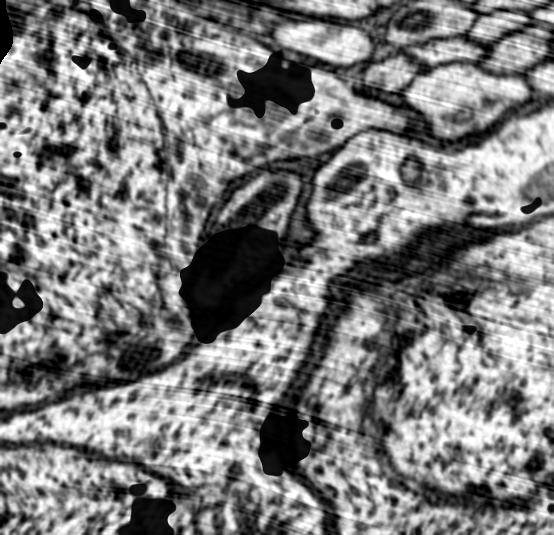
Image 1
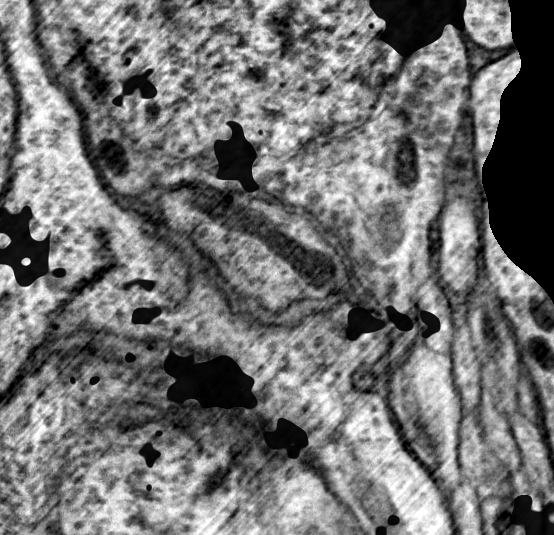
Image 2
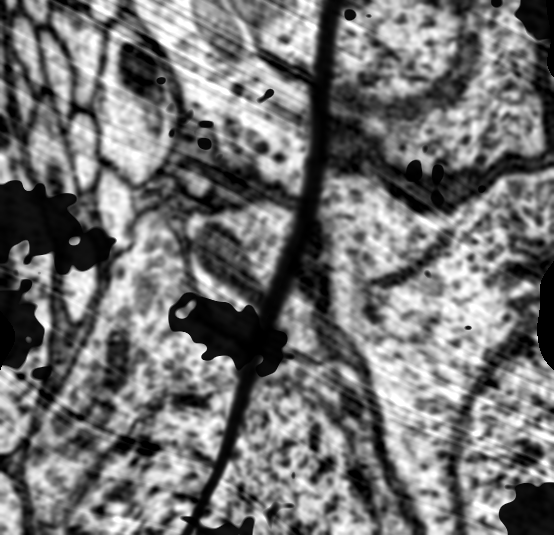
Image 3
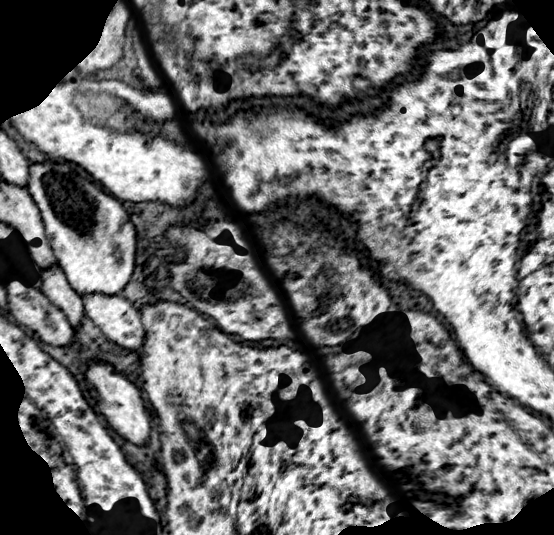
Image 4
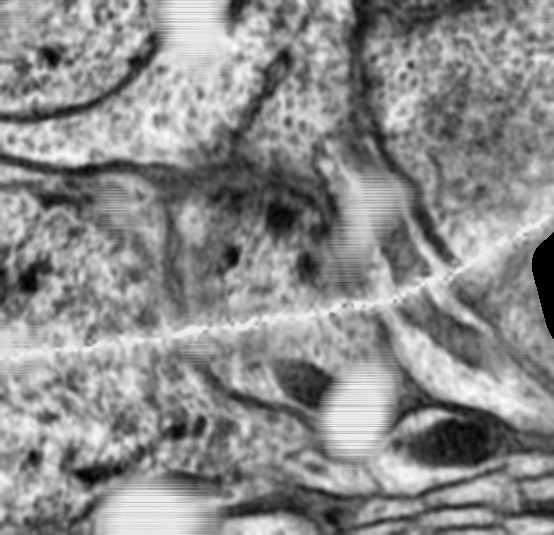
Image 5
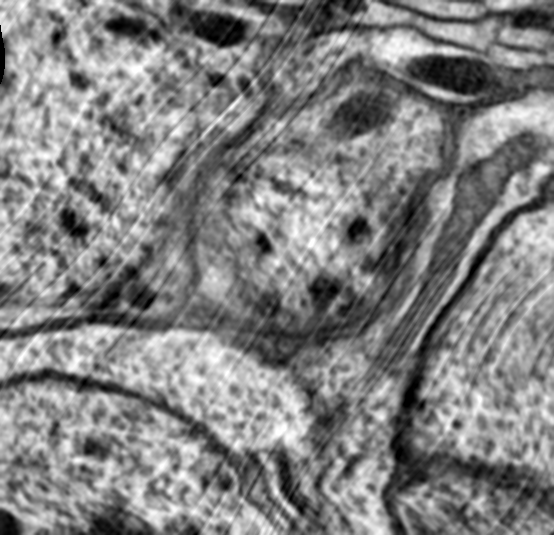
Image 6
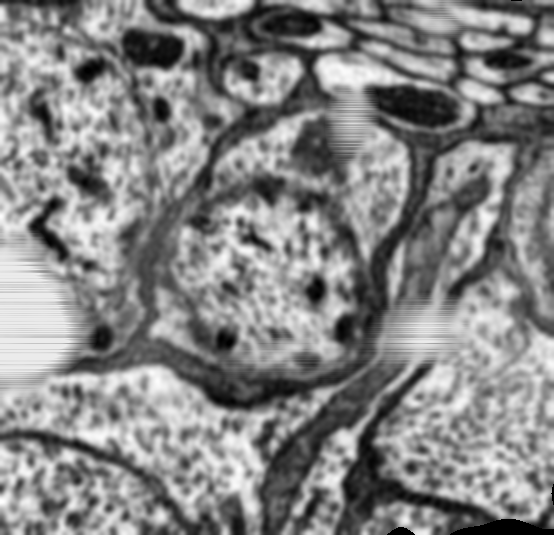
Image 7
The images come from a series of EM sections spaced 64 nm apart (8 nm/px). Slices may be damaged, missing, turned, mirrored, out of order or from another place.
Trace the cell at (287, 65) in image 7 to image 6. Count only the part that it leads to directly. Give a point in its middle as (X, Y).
(328, 53)

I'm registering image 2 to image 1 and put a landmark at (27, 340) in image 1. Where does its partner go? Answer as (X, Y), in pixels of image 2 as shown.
(110, 51)

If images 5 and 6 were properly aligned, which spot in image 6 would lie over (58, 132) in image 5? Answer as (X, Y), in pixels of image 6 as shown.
(85, 360)

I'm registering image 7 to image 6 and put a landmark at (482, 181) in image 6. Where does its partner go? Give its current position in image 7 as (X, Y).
(429, 239)

